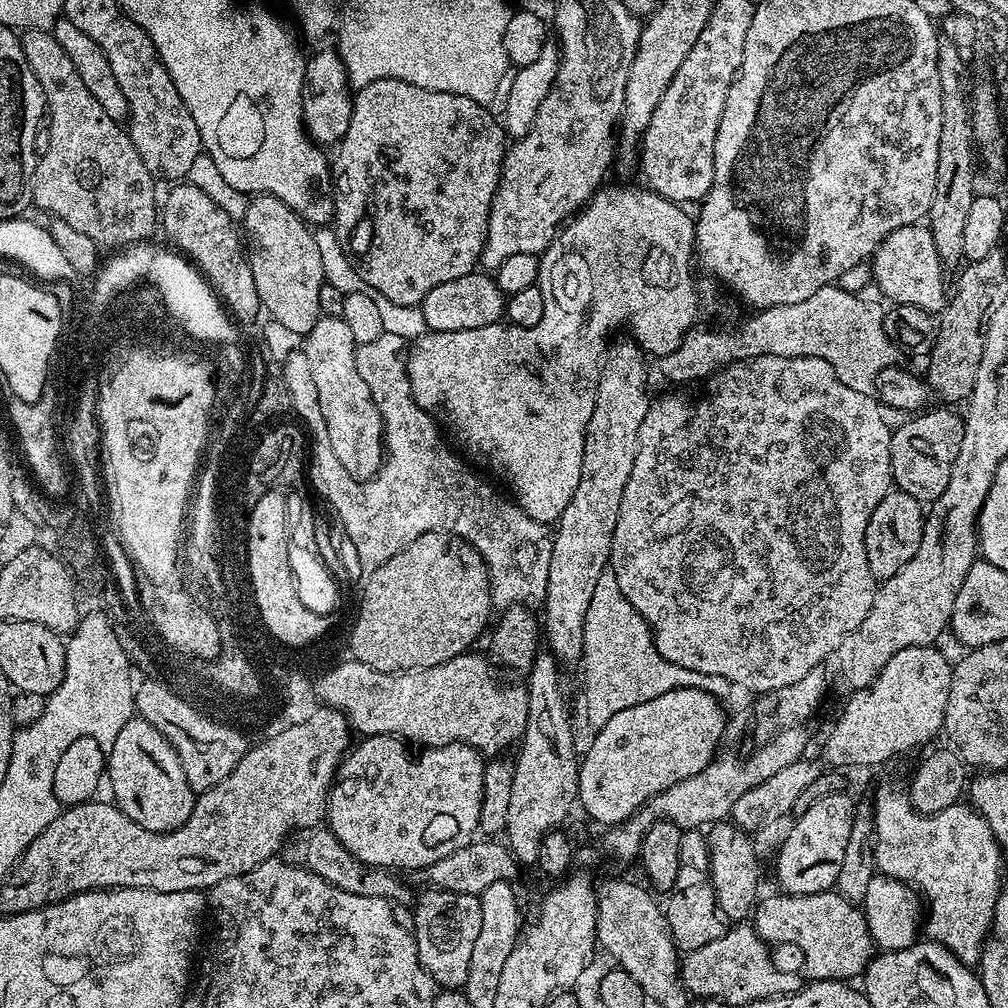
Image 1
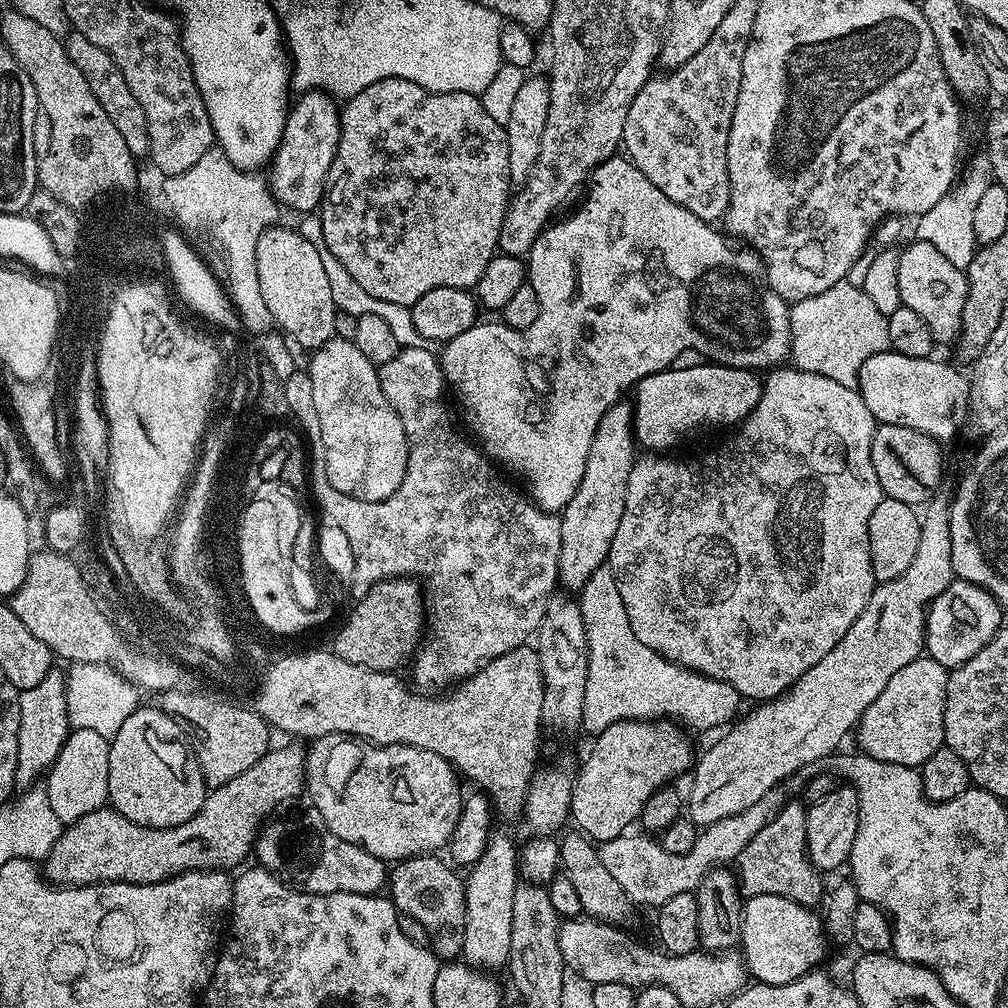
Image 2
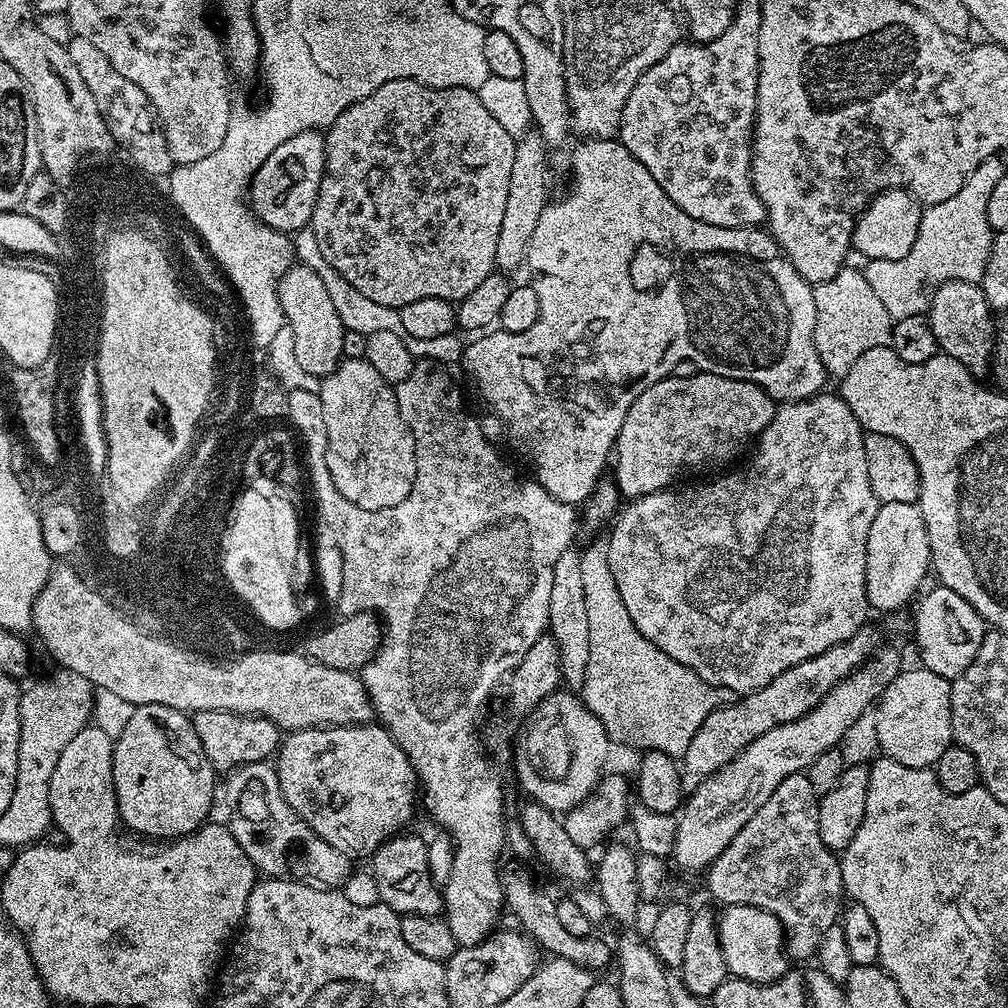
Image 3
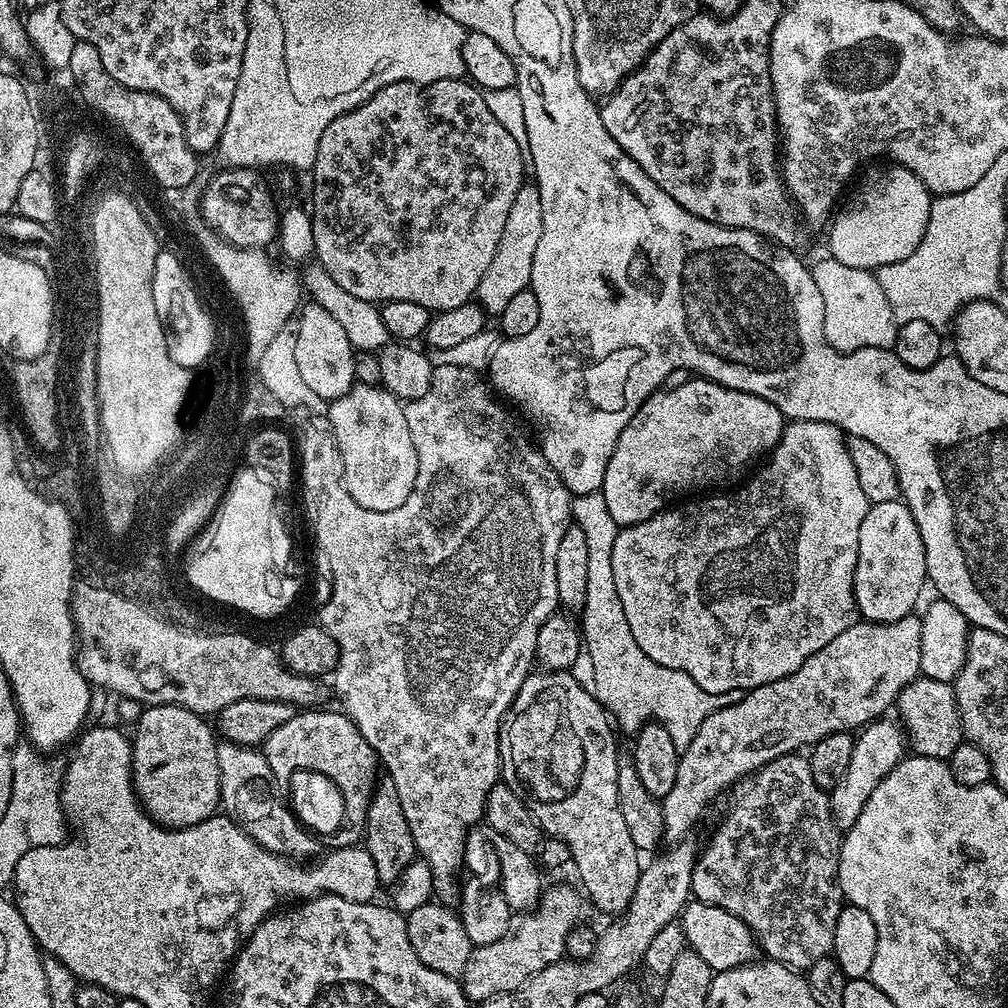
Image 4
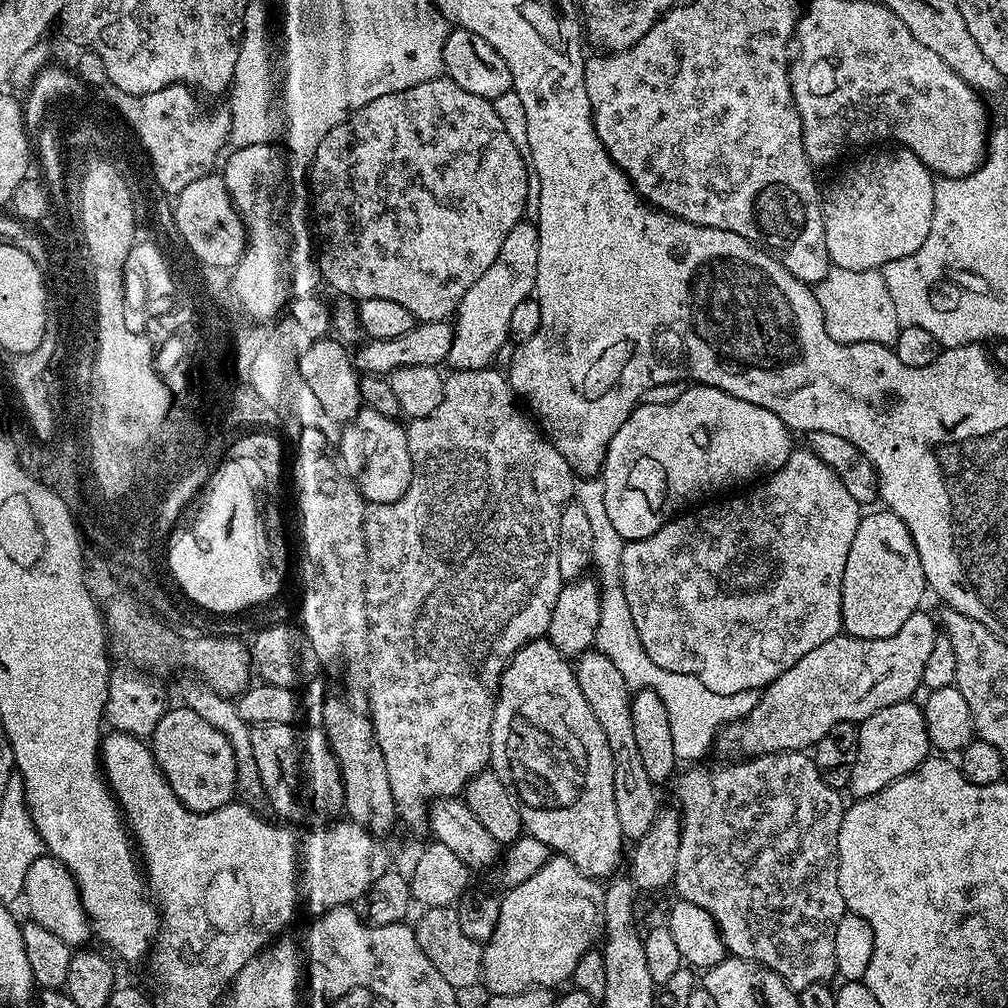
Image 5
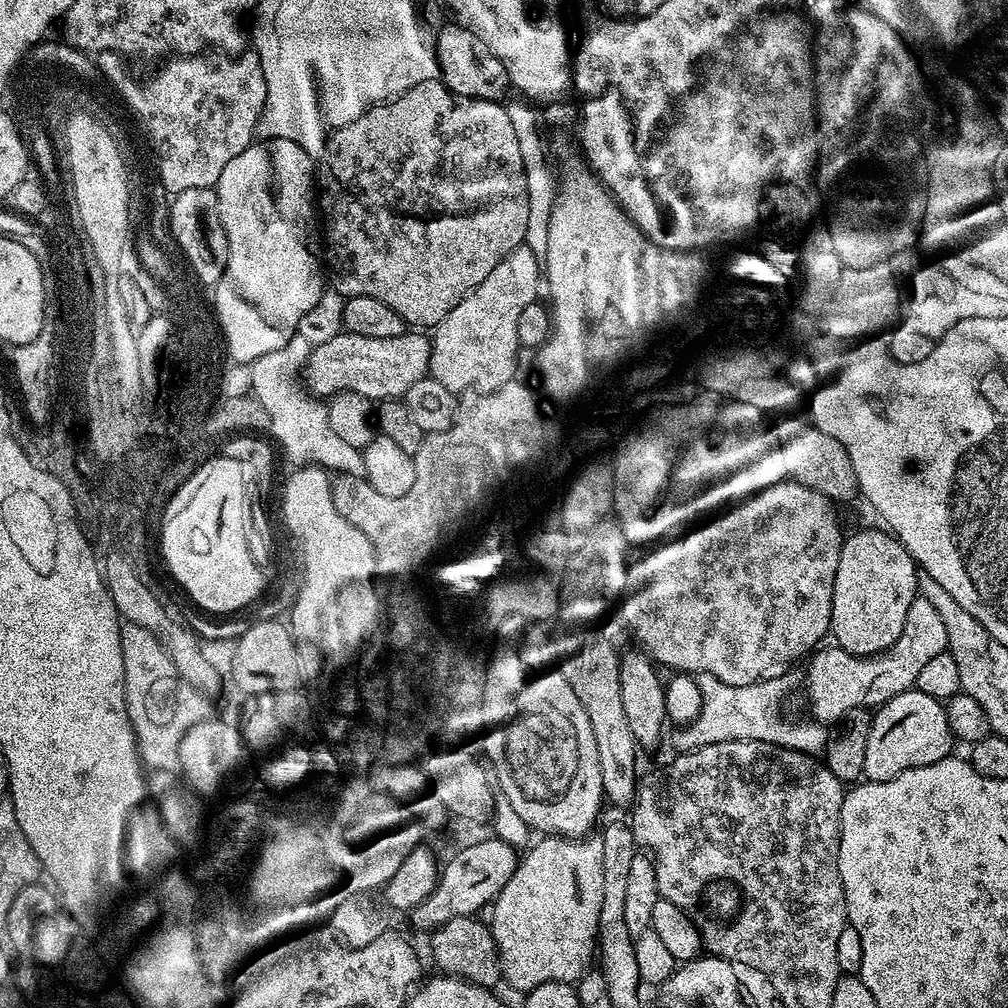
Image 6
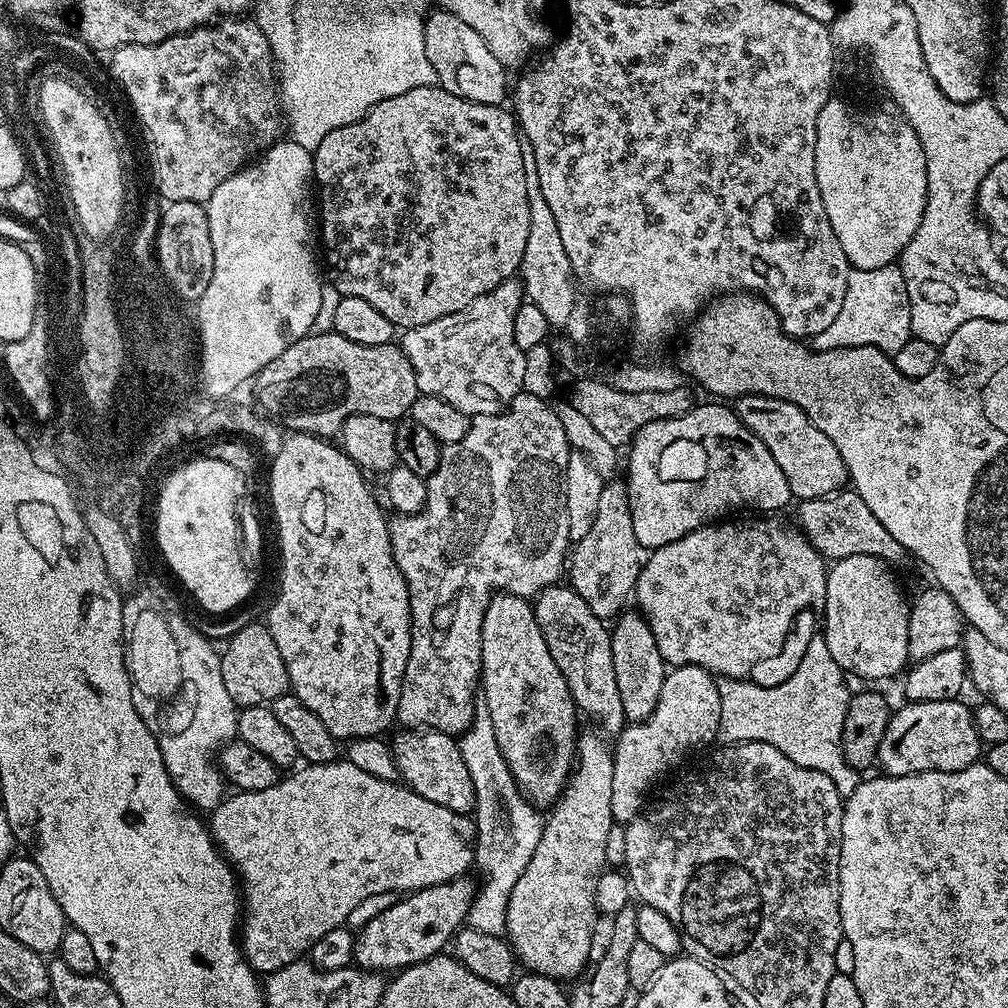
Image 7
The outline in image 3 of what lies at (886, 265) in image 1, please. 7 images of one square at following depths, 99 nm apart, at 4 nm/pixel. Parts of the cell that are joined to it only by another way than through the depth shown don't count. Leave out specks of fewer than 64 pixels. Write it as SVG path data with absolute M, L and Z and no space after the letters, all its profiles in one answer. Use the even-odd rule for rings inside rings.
M948 280L944 284L935 285L926 315L943 355L954 358L954 362L962 362L962 366L966 366L966 370L977 378L989 371L998 328L994 320L992 324L994 313L986 302L986 294L980 289L979 283Z

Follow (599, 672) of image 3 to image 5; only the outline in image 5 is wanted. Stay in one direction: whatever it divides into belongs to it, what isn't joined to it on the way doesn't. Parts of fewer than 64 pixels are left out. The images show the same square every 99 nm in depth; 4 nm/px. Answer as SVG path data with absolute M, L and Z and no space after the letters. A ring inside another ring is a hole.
M584 478L575 485L574 488L575 503L582 506L587 518L590 521L594 537L594 550L592 551L592 565L594 567L594 576L600 585L600 605L602 614L598 614L598 634L596 635L595 651L605 655L617 668L622 678L632 690L649 688L662 698L666 706L666 714L670 714L670 734L674 734L674 754L677 761L692 760L688 762L700 762L704 755L715 745L717 735L725 724L732 724L735 720L742 719L754 706L760 701L760 692L743 692L742 694L714 694L714 690L706 690L698 678L690 674L674 674L674 670L662 670L662 666L650 659L650 654L642 646L642 638L638 638L638 630L634 626L634 617L630 615L630 606L626 603L626 594L624 593L622 582L622 550L626 541L614 530L614 525L610 523L610 517L606 515L606 494L604 493L604 482L600 478Z

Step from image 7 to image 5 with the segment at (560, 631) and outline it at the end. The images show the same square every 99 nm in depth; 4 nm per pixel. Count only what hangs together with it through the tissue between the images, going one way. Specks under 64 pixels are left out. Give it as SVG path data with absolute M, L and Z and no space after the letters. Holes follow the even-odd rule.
M589 650L579 657L574 671L579 689L594 711L594 716L602 726L610 745L614 762L614 802L617 807L618 822L621 823L624 838L635 842L650 830L659 812L660 802L656 798L656 786L643 768L638 742L635 741L631 689L614 664L595 650Z

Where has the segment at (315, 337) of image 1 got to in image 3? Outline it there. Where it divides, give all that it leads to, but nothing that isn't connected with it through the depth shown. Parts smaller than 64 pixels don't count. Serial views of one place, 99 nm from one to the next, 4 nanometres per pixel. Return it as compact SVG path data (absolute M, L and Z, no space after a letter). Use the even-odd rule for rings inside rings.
M346 358L338 368L321 379L318 393L320 413L326 427L326 466L336 490L352 504L364 510L386 510L396 506L413 489L417 473L413 435L398 410L396 392L367 360Z

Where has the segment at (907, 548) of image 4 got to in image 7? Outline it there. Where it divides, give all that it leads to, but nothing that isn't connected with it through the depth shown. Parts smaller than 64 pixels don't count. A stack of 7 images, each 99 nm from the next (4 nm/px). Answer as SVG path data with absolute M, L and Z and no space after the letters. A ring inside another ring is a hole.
M870 554L842 557L829 567L828 599L822 605L822 639L841 673L849 672L864 680L888 680L891 676L899 677L909 663L910 604L907 599L904 601L904 592L891 570L887 563Z

